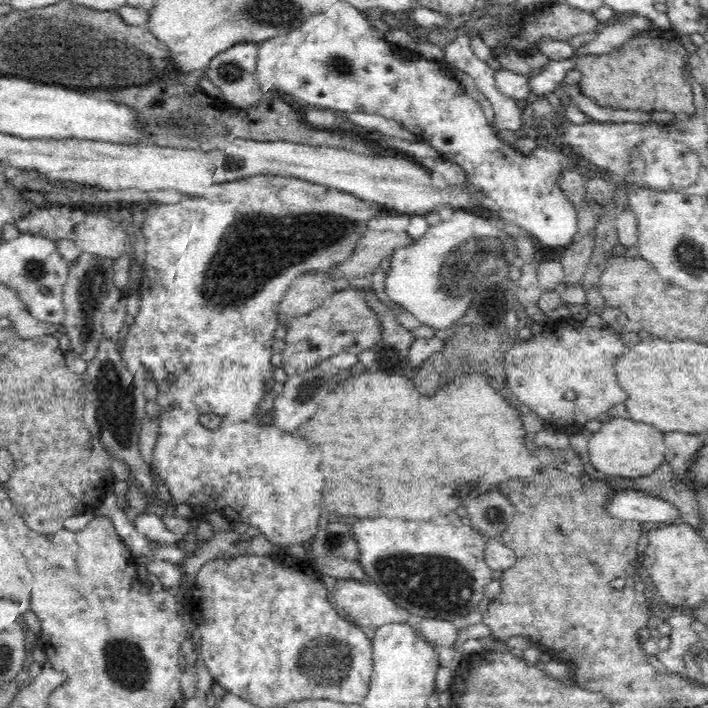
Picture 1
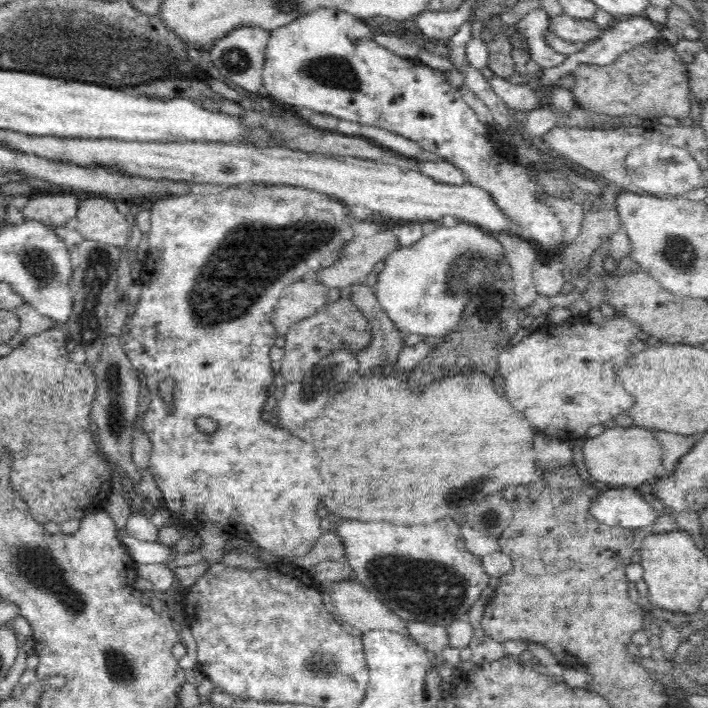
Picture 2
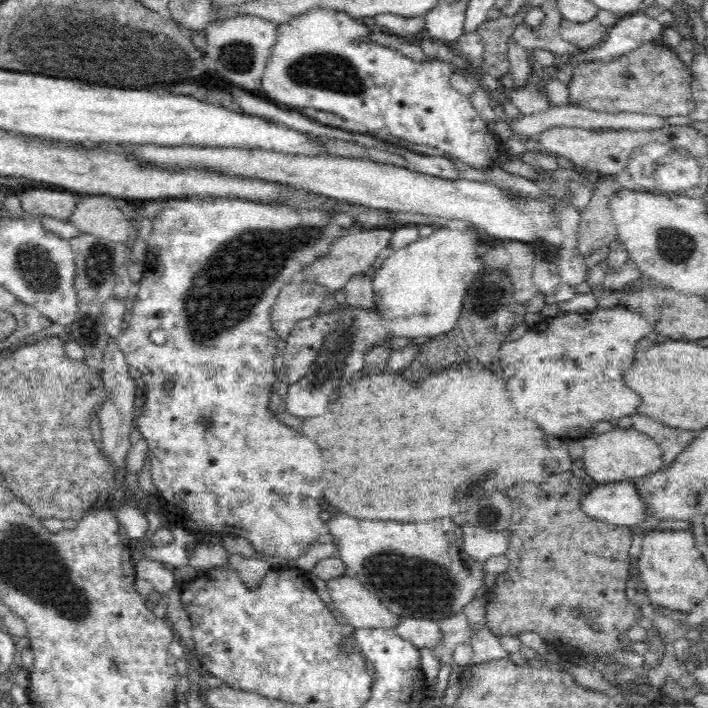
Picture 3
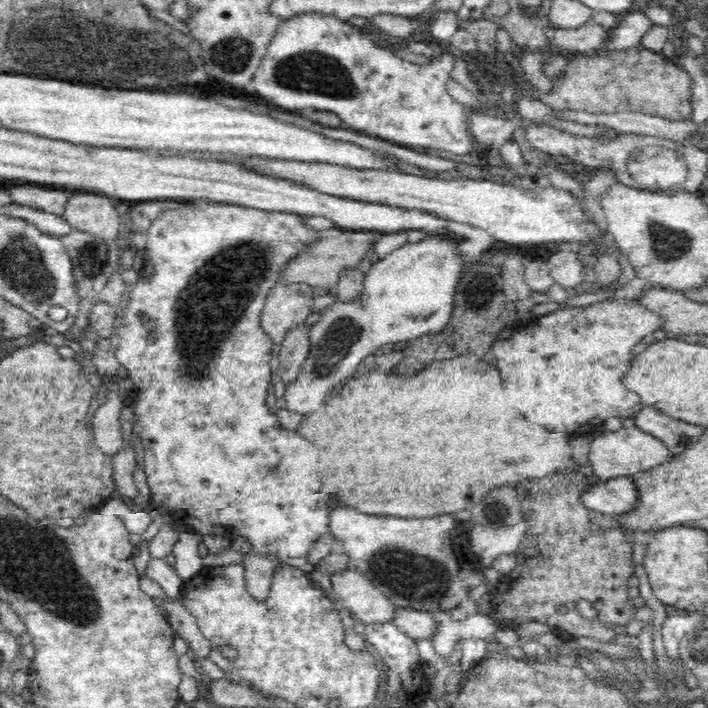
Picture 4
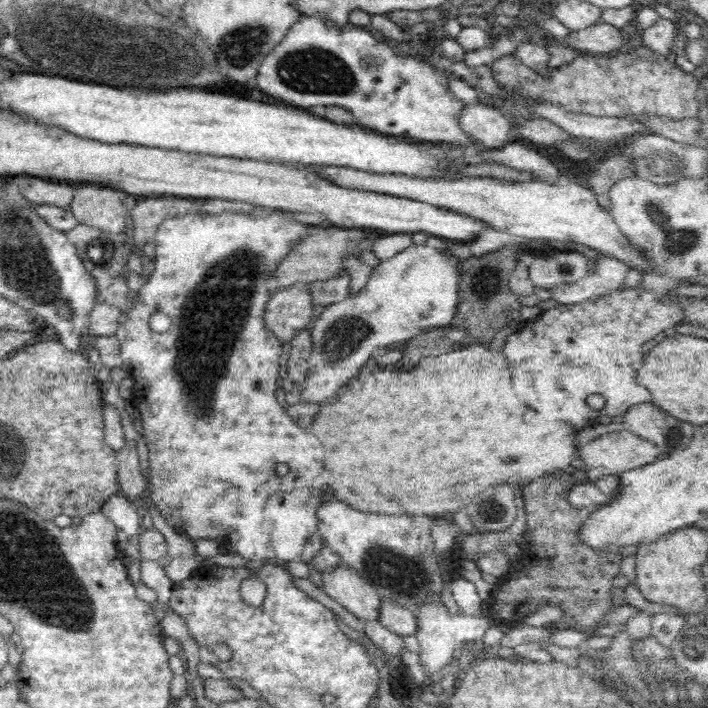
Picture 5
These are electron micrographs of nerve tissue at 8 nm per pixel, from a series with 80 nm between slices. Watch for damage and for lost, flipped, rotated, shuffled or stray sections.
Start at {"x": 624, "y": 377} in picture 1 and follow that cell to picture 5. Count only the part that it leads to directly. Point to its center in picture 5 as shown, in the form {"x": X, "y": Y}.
{"x": 696, "y": 379}

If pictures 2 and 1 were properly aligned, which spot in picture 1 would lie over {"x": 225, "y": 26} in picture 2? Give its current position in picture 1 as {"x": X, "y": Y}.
{"x": 221, "y": 33}

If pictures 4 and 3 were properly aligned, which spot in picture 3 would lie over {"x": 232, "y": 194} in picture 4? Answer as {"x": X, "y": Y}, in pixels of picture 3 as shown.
{"x": 239, "y": 192}

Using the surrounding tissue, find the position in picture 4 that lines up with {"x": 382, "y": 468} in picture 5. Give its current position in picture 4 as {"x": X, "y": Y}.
{"x": 375, "y": 470}

